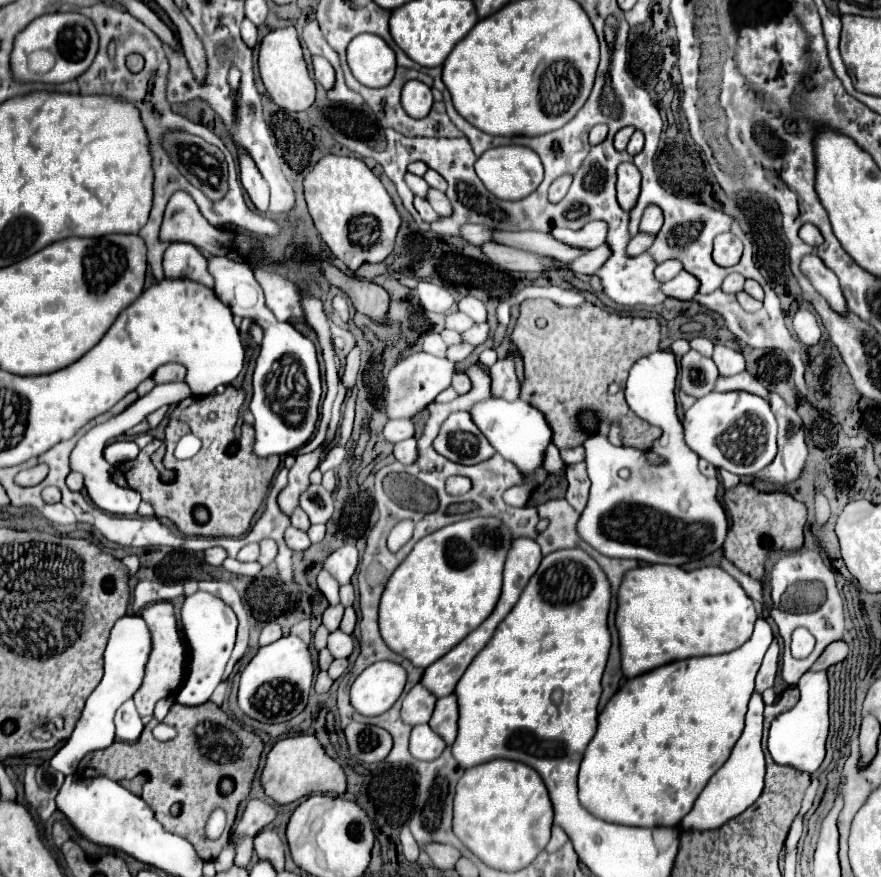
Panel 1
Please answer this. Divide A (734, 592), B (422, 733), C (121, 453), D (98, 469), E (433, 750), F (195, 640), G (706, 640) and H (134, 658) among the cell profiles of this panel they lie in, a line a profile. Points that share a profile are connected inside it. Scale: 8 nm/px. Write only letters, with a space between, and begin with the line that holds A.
A G
B E
C
D
F
H

